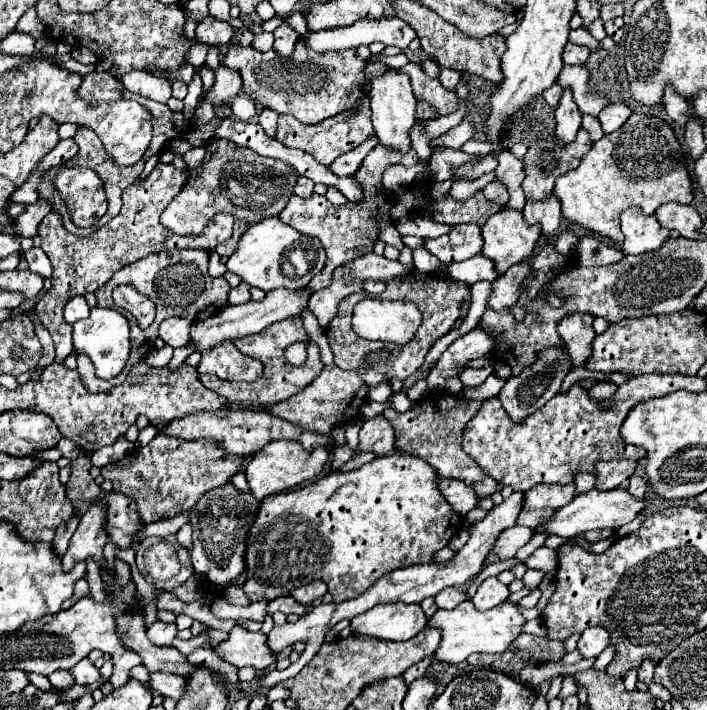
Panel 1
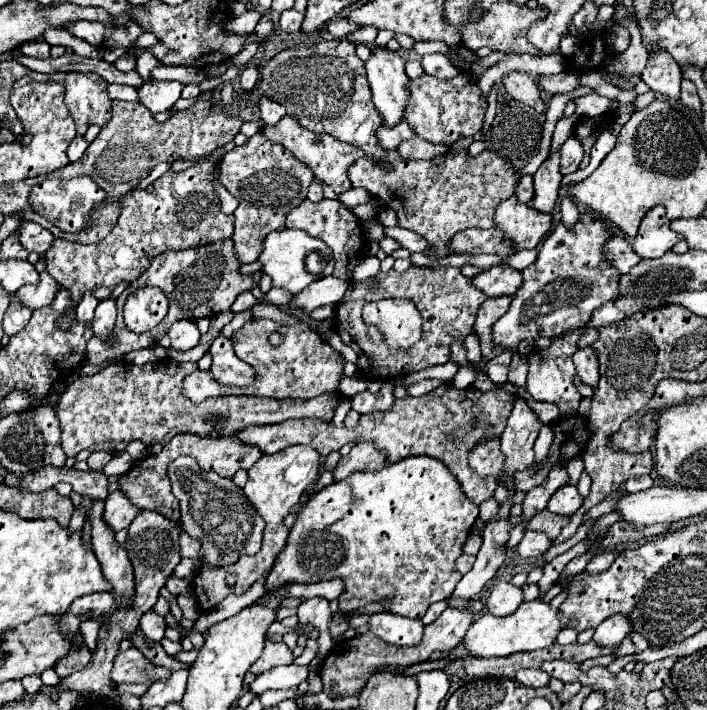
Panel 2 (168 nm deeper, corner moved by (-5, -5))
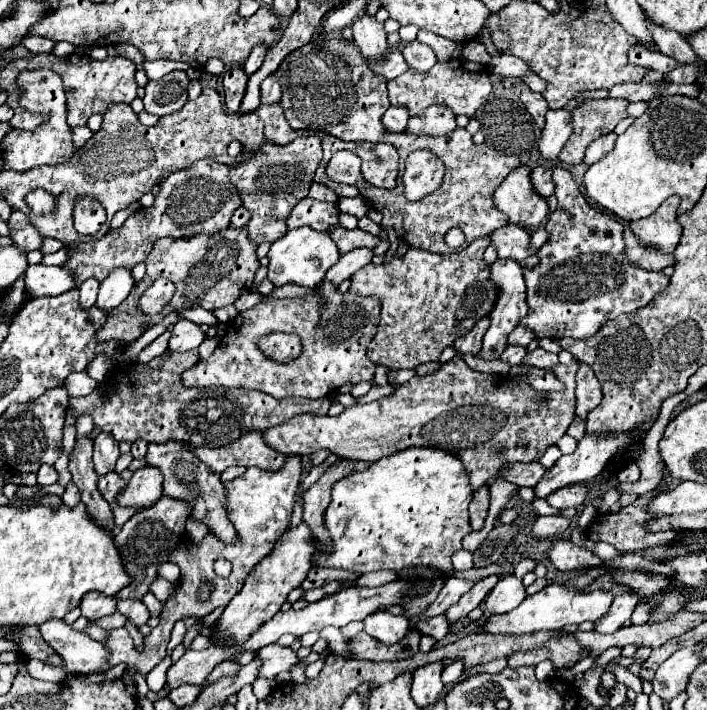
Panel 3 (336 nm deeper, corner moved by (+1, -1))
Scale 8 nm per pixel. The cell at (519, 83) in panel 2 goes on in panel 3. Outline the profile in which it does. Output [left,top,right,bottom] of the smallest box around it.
[520,88,548,130]

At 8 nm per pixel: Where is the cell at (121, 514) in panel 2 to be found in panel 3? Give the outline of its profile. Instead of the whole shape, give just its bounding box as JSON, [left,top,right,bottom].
[118,466,162,508]

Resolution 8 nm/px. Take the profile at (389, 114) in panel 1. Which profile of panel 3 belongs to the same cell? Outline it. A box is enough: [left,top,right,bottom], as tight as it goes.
[352,14,388,60]

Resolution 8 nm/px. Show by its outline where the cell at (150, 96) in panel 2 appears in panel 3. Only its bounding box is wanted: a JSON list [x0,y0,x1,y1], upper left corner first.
[144,70,188,116]

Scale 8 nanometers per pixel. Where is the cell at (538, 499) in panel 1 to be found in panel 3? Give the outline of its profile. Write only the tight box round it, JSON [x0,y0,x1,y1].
[546,484,588,508]

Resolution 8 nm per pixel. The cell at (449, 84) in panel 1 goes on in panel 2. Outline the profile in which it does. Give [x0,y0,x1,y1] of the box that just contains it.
[422,54,460,80]

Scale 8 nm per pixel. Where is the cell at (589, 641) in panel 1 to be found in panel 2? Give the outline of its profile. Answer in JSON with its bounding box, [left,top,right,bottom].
[594,614,630,648]

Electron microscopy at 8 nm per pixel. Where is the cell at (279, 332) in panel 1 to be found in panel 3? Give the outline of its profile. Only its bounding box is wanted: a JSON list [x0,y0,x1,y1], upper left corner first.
[182,282,380,400]

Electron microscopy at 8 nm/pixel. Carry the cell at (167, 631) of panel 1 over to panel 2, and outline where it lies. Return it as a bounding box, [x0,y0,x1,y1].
[140,610,166,644]

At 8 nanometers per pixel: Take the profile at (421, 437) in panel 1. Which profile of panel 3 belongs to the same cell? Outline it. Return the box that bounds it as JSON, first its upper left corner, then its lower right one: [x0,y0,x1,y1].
[264,356,576,490]

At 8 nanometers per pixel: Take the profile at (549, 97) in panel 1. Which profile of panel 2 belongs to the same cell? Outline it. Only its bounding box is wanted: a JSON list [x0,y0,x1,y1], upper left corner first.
[574,94,610,118]

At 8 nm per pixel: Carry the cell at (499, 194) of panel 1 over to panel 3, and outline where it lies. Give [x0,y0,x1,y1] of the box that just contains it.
[532,166,554,198]

